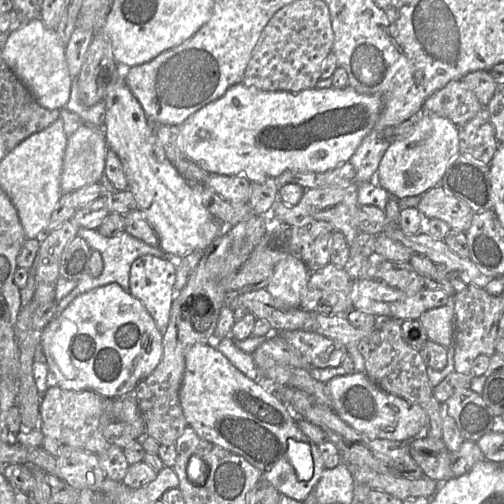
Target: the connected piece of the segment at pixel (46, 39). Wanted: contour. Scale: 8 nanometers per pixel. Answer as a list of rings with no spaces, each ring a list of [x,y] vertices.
[[[39,17],[24,22],[18,30],[9,33],[2,57],[40,106],[61,110],[69,101],[72,84],[65,49],[57,32],[46,27]]]

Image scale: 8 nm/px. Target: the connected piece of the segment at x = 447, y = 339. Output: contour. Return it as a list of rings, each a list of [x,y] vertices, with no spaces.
[[[453,297],[448,304],[423,313],[419,320],[426,331],[428,340],[445,348],[454,343]]]

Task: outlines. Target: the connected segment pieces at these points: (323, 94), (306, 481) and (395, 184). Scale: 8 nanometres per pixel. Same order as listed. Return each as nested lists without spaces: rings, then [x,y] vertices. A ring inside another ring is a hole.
[[[238,83],[231,86],[222,97],[208,103],[189,116],[178,128],[177,144],[184,155],[210,174],[244,176],[250,182],[263,183],[269,178],[275,179],[286,170],[325,172],[343,165],[350,160],[363,139],[372,131],[379,119],[382,108],[383,102],[380,96],[360,94],[349,85],[342,89],[335,89],[333,87],[316,89],[314,87],[298,93],[292,93],[287,91],[259,91],[248,88],[243,83]]]
[[[195,344],[185,355],[185,371],[179,390],[180,405],[189,427],[199,437],[251,463],[282,495],[303,502],[314,490],[325,469],[317,444],[298,426],[296,415],[257,381],[251,380],[234,367],[217,349],[207,344]]]
[[[421,111],[417,116],[417,122],[412,134],[404,139],[391,142],[380,161],[375,181],[397,199],[423,195],[441,183],[442,176],[459,154],[459,127],[445,117]]]

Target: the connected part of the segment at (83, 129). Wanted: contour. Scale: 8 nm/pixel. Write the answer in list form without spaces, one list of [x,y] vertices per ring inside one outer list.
[[[81,125],[66,145],[60,187],[63,194],[99,183],[109,149],[103,128]]]

